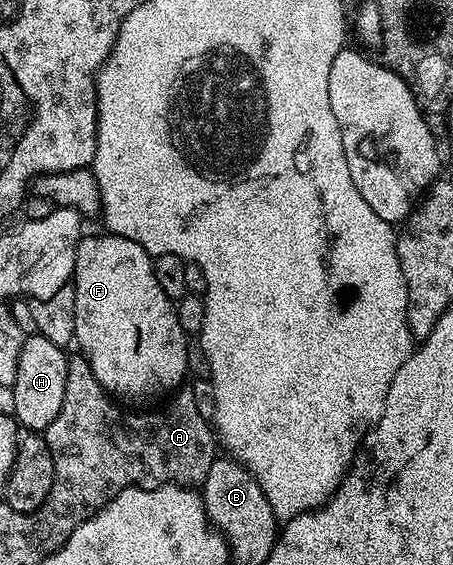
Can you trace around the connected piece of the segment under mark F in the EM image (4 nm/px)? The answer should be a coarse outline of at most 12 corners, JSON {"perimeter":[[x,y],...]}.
{"perimeter":[[83,236],[74,341],[122,397],[188,377],[151,254]]}

